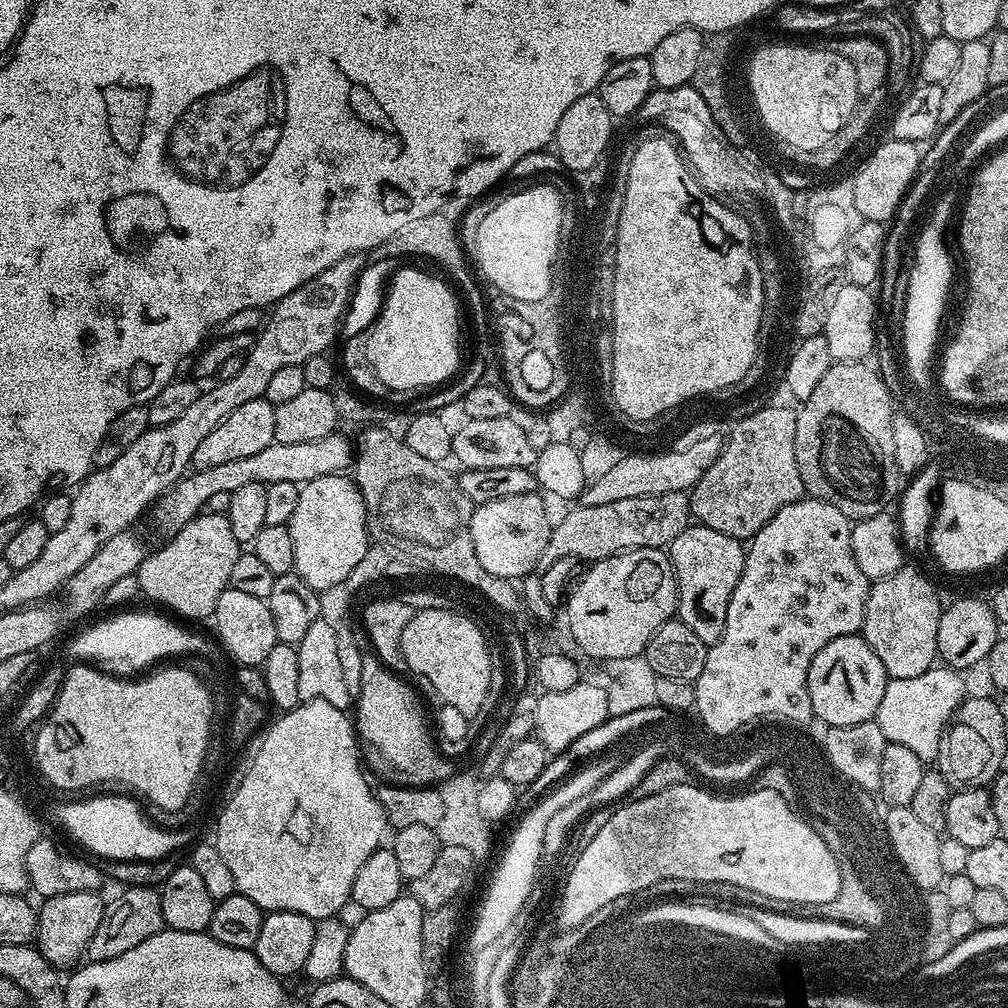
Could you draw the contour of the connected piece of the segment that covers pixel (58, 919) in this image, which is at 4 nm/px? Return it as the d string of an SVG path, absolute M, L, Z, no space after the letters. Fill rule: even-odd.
M79 892L49 896L39 905L36 913L35 947L44 955L46 962L57 970L71 969L79 956L88 951L88 943L102 921L106 905L100 892Z

